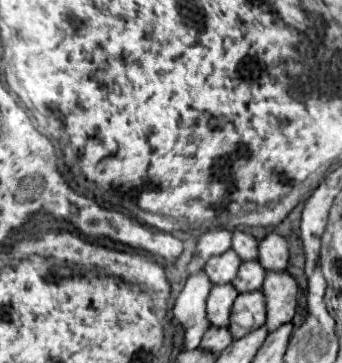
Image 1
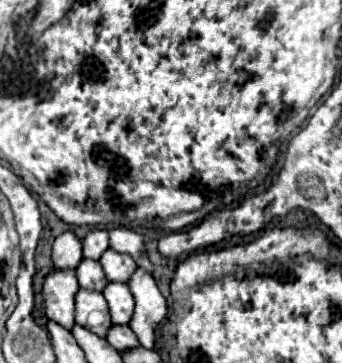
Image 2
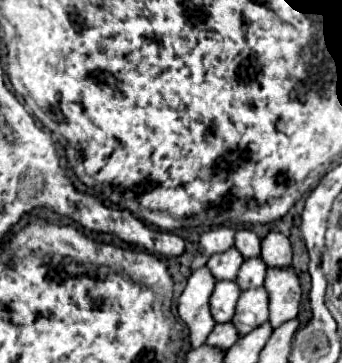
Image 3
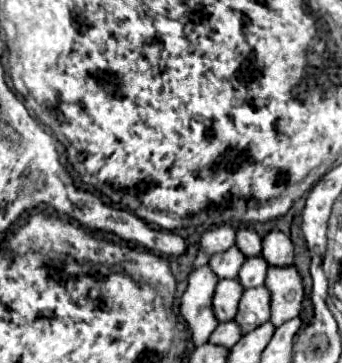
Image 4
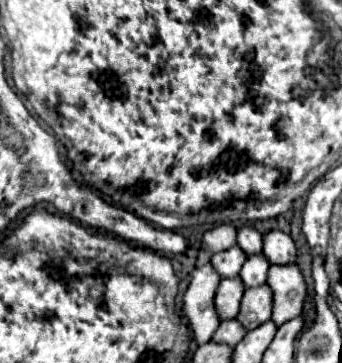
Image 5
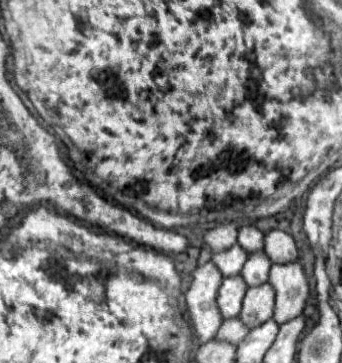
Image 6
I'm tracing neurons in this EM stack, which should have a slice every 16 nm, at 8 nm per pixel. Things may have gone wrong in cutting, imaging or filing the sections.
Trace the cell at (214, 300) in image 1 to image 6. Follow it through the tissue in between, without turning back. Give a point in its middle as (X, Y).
(232, 293)

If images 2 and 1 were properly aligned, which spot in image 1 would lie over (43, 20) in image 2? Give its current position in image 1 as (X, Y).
(298, 20)

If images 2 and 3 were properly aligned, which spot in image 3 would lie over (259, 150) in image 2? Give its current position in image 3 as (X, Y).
(82, 150)

